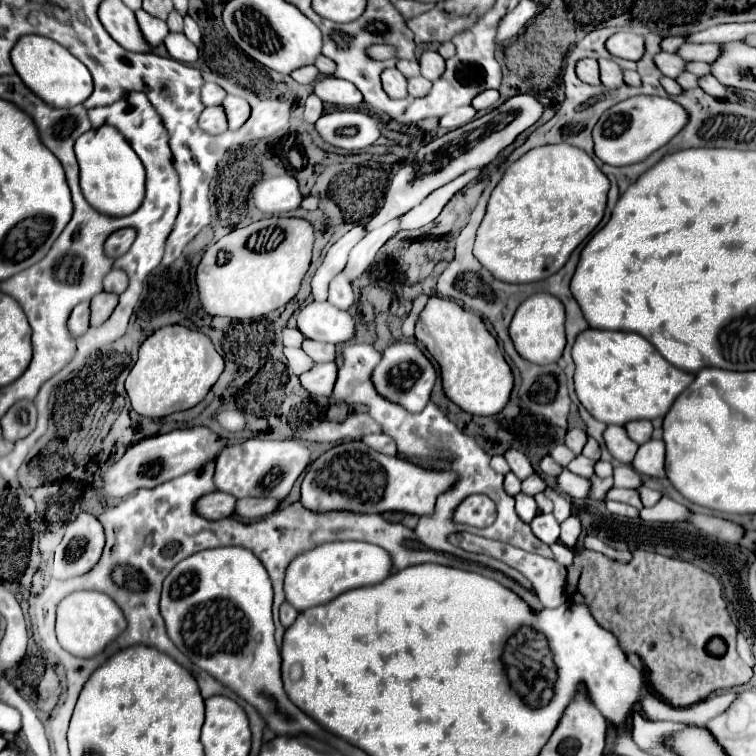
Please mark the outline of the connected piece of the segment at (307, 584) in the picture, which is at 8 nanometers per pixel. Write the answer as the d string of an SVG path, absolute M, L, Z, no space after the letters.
M334 541L318 545L316 549L306 551L294 559L292 565L288 565L286 569L284 591L288 603L294 605L294 609L304 611L328 603L330 599L338 597L344 591L376 585L386 577L390 577L390 571L392 571L392 557L388 557L384 549L362 541Z

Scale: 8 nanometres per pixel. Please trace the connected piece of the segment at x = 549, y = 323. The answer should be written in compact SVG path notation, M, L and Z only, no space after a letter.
M550 293L530 295L520 305L520 309L516 309L514 319L510 323L510 337L514 341L516 351L524 359L528 359L530 363L536 363L536 365L556 363L564 351L564 345L566 345L564 321L566 321L566 311L564 311L564 305L558 297L554 297Z

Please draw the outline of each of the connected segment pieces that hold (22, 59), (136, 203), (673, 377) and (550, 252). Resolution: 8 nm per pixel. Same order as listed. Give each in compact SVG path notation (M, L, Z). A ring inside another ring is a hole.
M24 35L12 49L12 65L24 85L32 89L44 103L62 107L74 107L84 103L92 95L92 75L90 71L72 55L68 49L52 39L40 35Z
M110 125L90 129L78 137L74 151L80 163L80 187L84 199L96 211L112 217L122 217L134 213L142 205L146 193L146 171L140 157L134 153L122 133L118 133L118 129Z
M586 329L572 347L576 363L574 387L586 411L606 425L626 425L634 419L664 417L672 401L694 381L694 375L664 361L656 347L638 333Z
M560 143L530 149L516 163L512 163L500 183L494 187L488 211L476 235L476 259L500 281L506 283L534 283L560 271L570 259L572 251L598 227L604 217L610 181L596 167L586 151Z

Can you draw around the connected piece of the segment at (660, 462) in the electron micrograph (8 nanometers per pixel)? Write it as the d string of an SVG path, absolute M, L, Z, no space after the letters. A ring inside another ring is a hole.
M648 441L644 445L640 445L632 465L640 475L648 475L648 477L666 477L666 447L664 441Z

